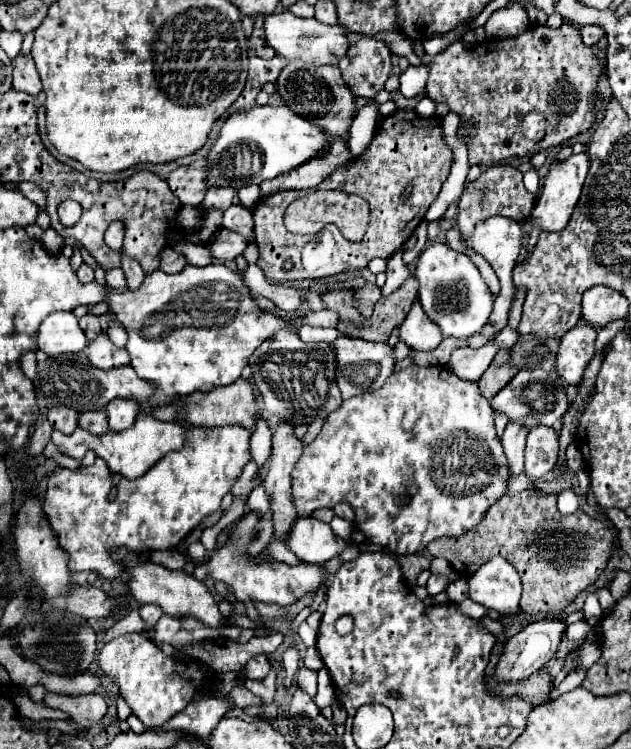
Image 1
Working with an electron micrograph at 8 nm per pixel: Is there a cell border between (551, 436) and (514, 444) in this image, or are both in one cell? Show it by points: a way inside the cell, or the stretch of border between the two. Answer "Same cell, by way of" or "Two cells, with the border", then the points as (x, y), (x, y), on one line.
Two cells, with the border (523, 473), (525, 465), (525, 448), (529, 430)

